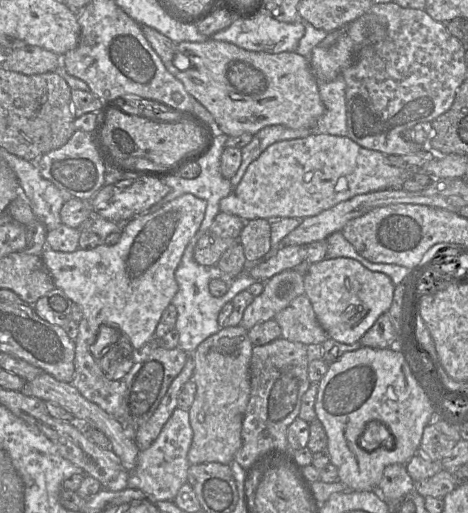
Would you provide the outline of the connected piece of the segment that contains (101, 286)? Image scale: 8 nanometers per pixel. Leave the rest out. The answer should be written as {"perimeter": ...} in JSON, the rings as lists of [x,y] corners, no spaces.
{"perimeter":[[[183,194],[166,203],[161,208],[152,213],[139,215],[130,219],[124,224],[119,224],[122,225],[121,238],[119,242],[115,245],[108,246],[104,242],[102,242],[100,245],[93,249],[83,250],[81,248],[78,248],[74,252],[54,251],[51,248],[45,247],[40,256],[53,279],[55,287],[62,289],[72,302],[76,303],[81,307],[83,311],[83,318],[87,320],[93,337],[95,337],[95,339],[93,340],[94,343],[98,340],[98,338],[96,339],[96,337],[99,327],[101,325],[108,325],[116,328],[119,332],[119,339],[125,338],[131,344],[134,350],[140,350],[145,344],[154,339],[155,330],[160,321],[162,313],[168,307],[168,305],[172,303],[172,299],[178,291],[178,284],[175,279],[175,271],[181,261],[181,258],[188,243],[192,240],[192,238],[199,230],[199,227],[204,218],[206,206],[207,202],[205,200],[200,199],[192,194]]]}

